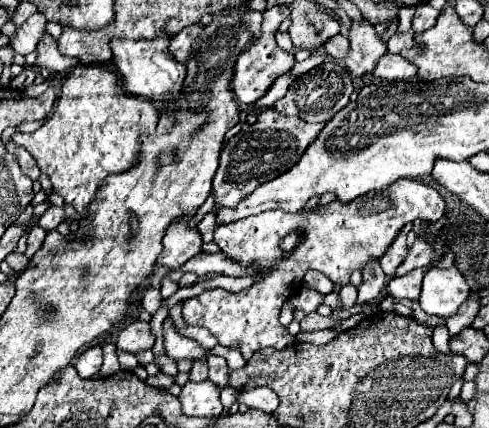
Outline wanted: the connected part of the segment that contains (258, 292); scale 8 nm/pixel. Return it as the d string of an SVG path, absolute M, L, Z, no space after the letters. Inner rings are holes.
M398 179L380 193L366 193L366 197L358 197L358 201L352 201L350 205L332 201L328 207L318 207L308 215L282 213L278 209L270 211L270 241L266 241L266 245L258 245L258 253L262 253L262 257L258 257L256 261L262 265L264 279L236 295L222 289L204 291L202 295L182 303L182 317L188 325L206 327L224 347L232 345L234 341L240 343L244 357L246 353L252 355L254 351L264 347L288 347L294 344L295 337L280 325L278 315L284 301L294 295L302 275L308 269L322 271L336 285L346 285L356 269L362 269L368 261L380 259L386 253L386 249L392 245L406 223L412 223L416 219L438 221L444 211L446 203L440 193L434 187L418 183L414 179ZM386 197L390 197L390 209L386 209ZM298 227L304 229L306 239L294 249L290 259L282 259L280 241L284 235L292 233ZM276 261L280 261L280 265L272 269Z

